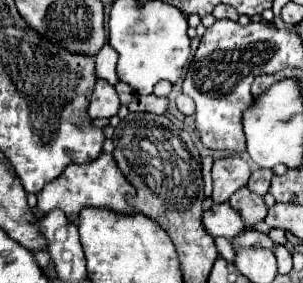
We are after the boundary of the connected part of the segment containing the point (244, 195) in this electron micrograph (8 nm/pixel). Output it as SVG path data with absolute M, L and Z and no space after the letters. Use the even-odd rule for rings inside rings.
M247 188L237 190L229 198L229 204L241 214L241 218L245 220L247 226L255 226L257 222L261 222L267 216L267 206L263 202L263 196L253 194Z

